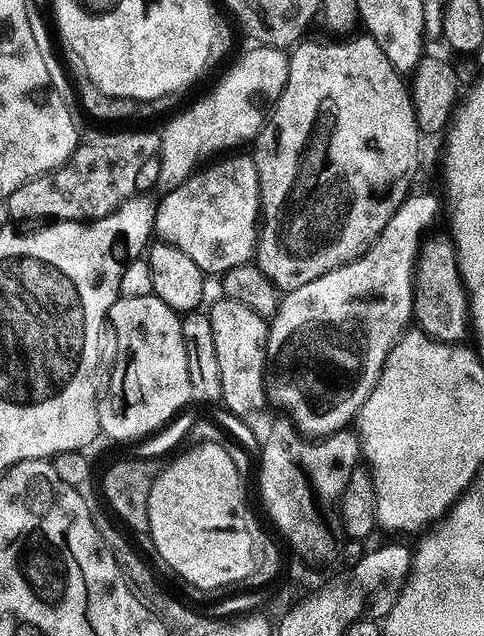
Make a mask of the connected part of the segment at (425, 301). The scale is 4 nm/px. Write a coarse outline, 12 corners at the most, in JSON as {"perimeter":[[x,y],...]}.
{"perimeter":[[426,236],[413,267],[412,320],[466,340],[465,285],[448,236]]}

